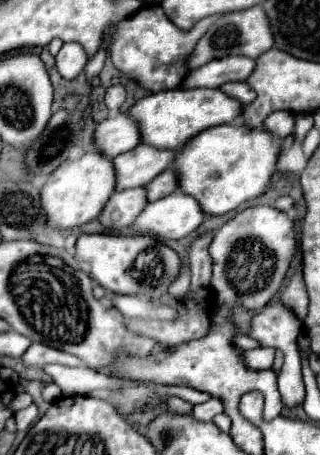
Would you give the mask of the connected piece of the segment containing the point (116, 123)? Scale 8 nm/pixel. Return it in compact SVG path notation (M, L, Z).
M116 113L96 127L96 145L106 157L116 157L140 143L140 127L128 113Z

